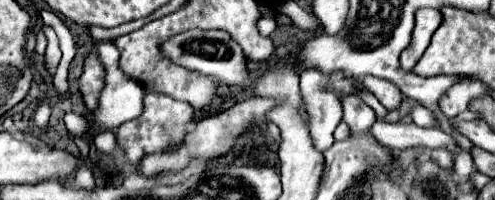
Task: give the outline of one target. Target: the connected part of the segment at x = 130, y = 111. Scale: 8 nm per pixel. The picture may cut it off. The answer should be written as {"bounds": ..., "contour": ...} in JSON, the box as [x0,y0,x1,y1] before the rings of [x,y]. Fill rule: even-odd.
{"bounds":[92,40,142,130],"contour":[[[102,40],[102,44],[98,44],[98,54],[106,68],[106,86],[92,118],[98,126],[114,130],[142,114],[142,86],[118,68],[120,54],[110,40]]]}

